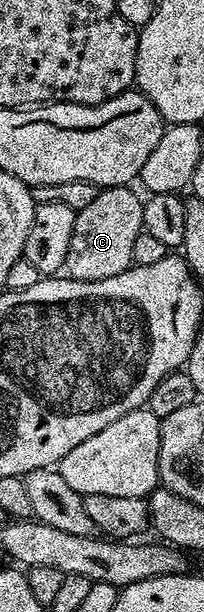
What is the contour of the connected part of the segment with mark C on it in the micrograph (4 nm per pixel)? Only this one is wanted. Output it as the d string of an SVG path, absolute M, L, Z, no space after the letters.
M130 187L104 188L97 198L85 206L85 210L76 212L73 238L69 242L69 254L65 272L72 280L96 280L111 278L113 274L121 274L133 264L133 242L137 242L137 234L143 231L143 200Z

